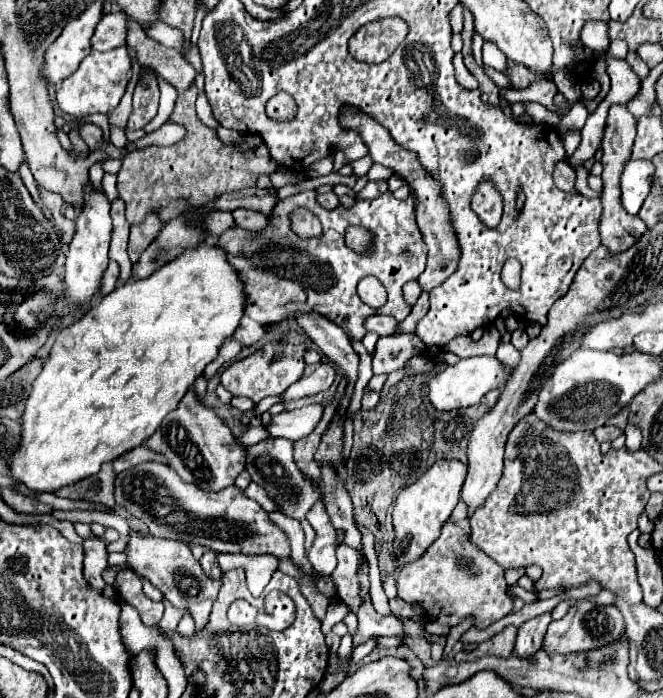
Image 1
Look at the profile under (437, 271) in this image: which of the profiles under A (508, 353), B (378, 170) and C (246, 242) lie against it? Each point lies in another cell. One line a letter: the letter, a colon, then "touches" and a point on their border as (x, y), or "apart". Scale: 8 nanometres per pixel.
A: apart
B: touches (386, 166)
C: touches (423, 241)

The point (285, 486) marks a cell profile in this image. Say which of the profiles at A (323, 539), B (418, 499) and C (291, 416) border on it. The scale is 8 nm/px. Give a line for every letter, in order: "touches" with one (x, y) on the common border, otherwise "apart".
A: touches (311, 507)
B: apart
C: touches (282, 437)

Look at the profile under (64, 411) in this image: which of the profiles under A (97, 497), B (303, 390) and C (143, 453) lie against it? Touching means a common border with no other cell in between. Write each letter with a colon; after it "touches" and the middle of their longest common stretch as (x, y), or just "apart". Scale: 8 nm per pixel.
A: touches (83, 479)
B: apart
C: touches (127, 452)

